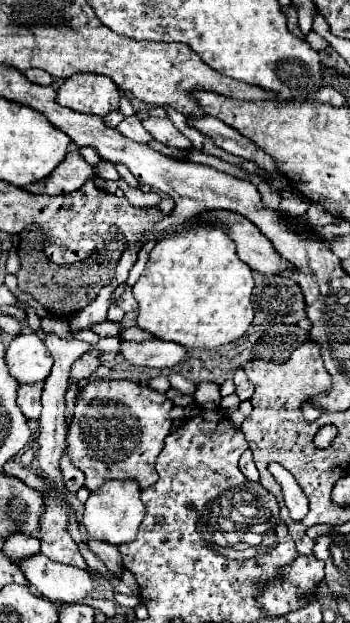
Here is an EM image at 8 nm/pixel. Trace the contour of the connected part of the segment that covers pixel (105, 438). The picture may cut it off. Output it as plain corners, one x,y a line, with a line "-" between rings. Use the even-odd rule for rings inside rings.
90,381
76,399
74,419
68,429
68,453
72,463
84,471
86,487
96,491
108,479
136,479
140,489
148,489
156,483
158,473
154,461
164,447
164,439
170,433
172,401
150,387
140,387
132,381

